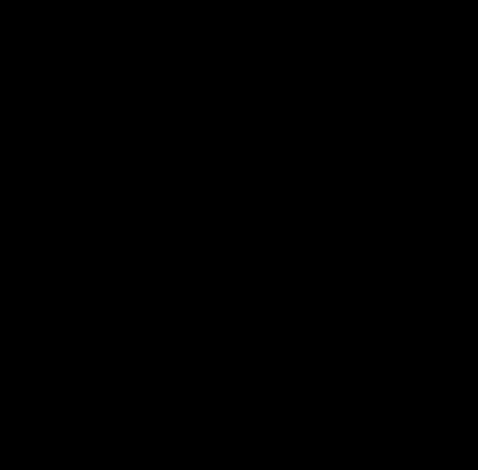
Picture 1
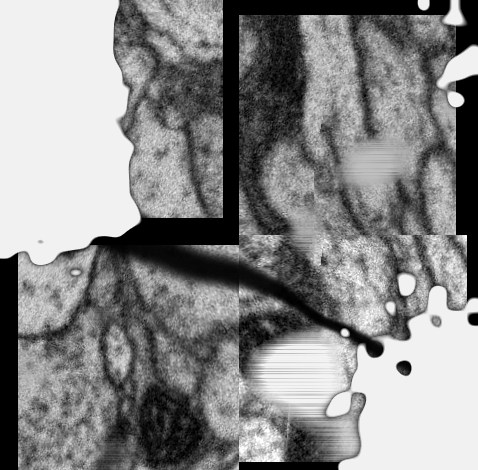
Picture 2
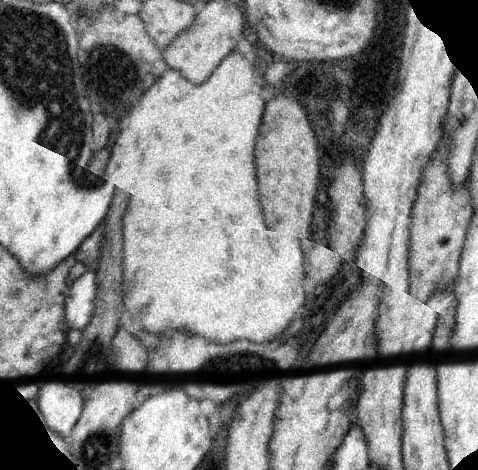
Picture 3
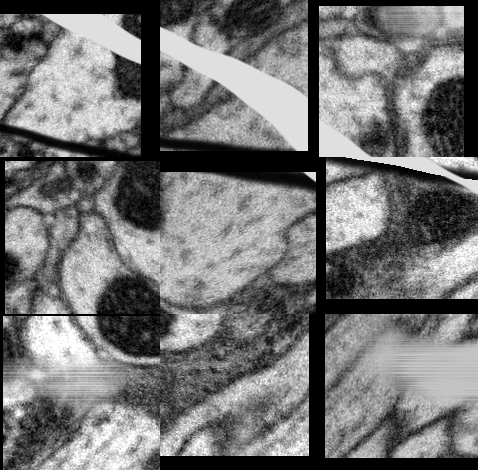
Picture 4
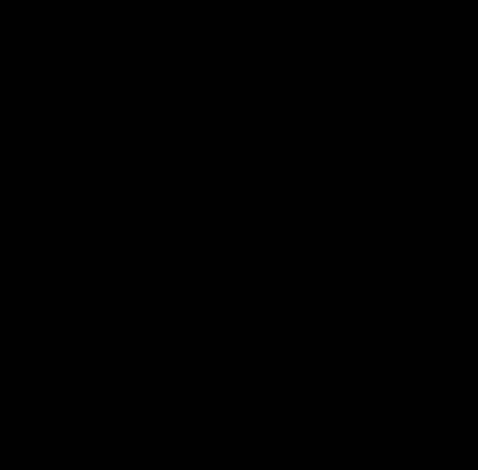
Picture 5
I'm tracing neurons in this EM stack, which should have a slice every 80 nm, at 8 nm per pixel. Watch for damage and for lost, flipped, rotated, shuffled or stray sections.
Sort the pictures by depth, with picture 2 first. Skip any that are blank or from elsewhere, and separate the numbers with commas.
2, 3, 4

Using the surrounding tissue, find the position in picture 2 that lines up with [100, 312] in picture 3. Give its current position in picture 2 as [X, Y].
[136, 345]

